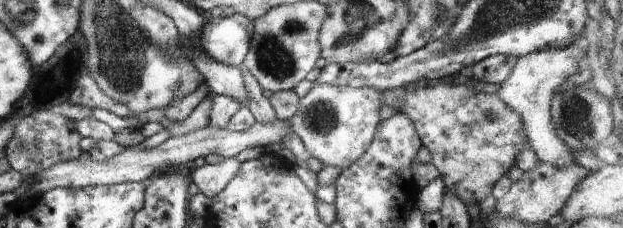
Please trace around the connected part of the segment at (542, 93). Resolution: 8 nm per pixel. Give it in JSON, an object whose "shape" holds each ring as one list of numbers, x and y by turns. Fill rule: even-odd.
{"shape":[[577,45,531,52,518,57,513,73,501,84,497,95,522,119,529,149,537,154,543,163,558,168,573,166,575,158,570,147,557,135,552,122,551,104,555,91,566,84,567,77,583,70,581,65,585,52]]}

